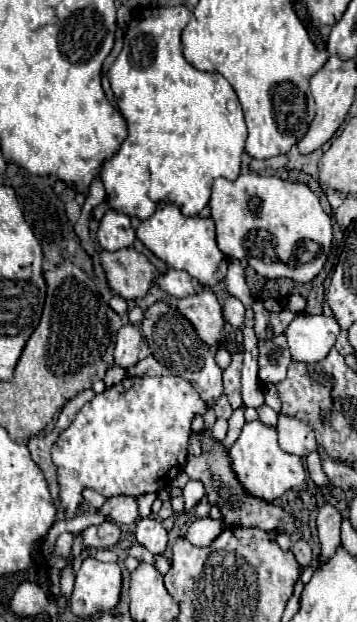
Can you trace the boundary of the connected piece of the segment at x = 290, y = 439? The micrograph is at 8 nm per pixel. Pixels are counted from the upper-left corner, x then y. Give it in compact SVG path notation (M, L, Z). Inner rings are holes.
M281 414L279 422L277 422L277 432L279 432L279 438L281 438L279 440L281 448L289 454L299 456L299 458L303 458L307 452L317 448L313 430L303 420Z

